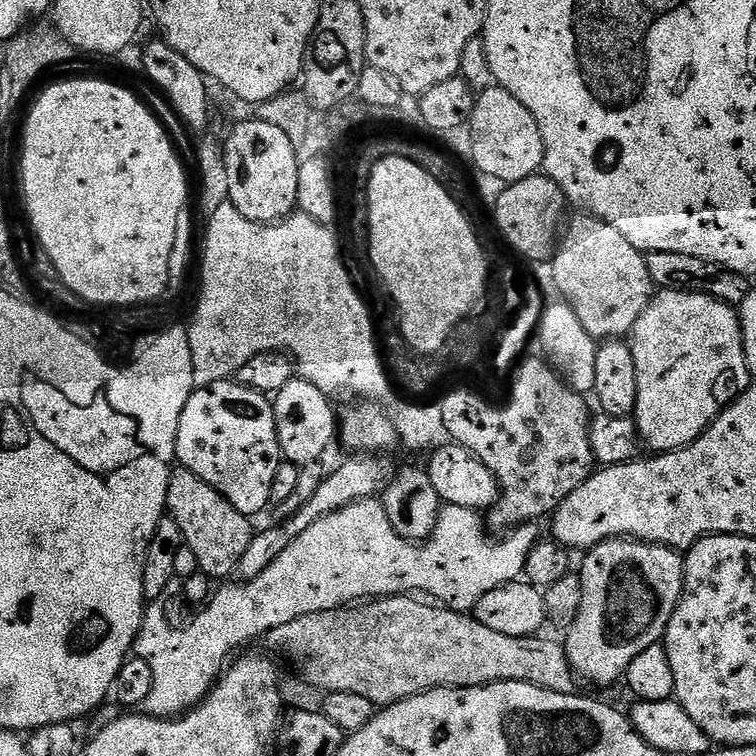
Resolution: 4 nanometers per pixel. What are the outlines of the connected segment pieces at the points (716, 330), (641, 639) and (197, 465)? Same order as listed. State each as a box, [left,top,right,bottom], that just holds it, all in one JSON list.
[[630,291,754,454],[563,538,684,684],[176,379,282,518]]

